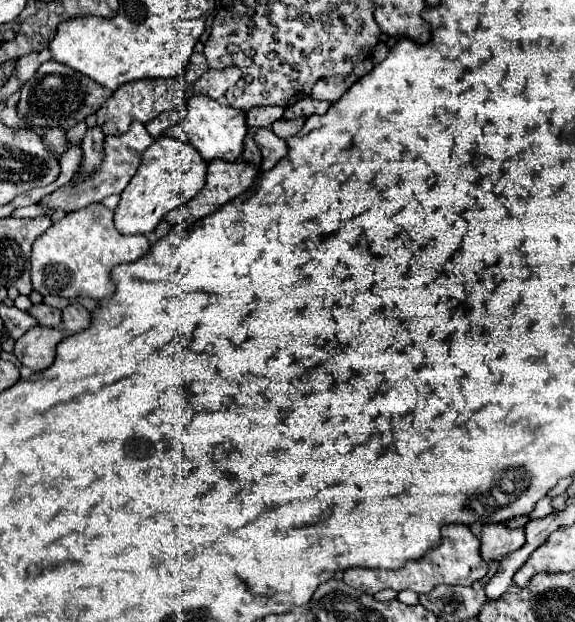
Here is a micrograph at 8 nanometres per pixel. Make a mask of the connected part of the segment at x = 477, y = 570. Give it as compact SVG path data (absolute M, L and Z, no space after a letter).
M444 525L442 527L442 541L438 547L430 549L424 557L416 561L408 561L402 569L388 571L388 569L364 569L364 567L350 567L344 571L344 583L364 591L366 595L374 595L382 589L412 589L416 593L430 593L436 585L472 585L474 581L482 579L488 573L488 563L480 557L480 539L466 527L466 525Z

